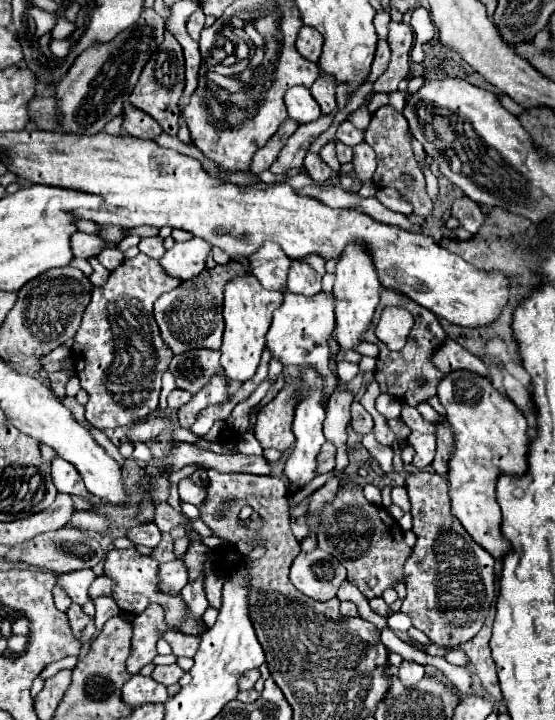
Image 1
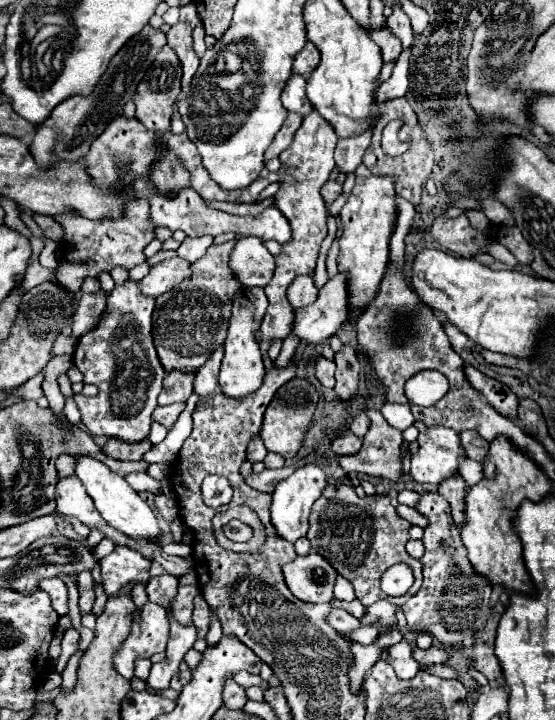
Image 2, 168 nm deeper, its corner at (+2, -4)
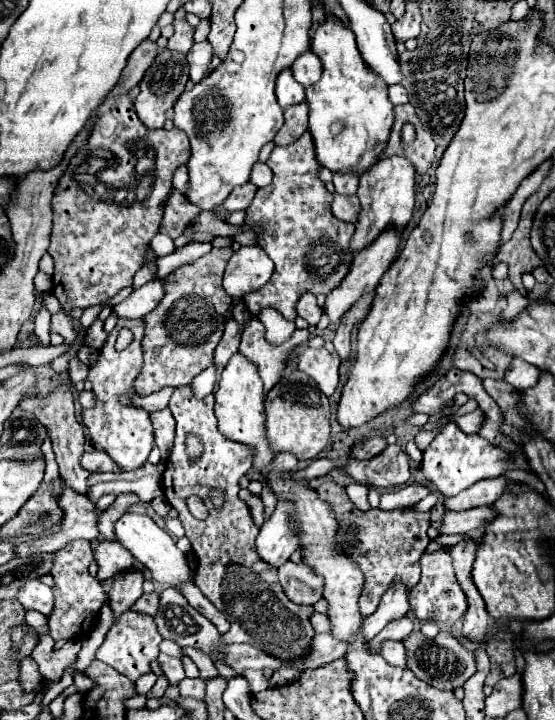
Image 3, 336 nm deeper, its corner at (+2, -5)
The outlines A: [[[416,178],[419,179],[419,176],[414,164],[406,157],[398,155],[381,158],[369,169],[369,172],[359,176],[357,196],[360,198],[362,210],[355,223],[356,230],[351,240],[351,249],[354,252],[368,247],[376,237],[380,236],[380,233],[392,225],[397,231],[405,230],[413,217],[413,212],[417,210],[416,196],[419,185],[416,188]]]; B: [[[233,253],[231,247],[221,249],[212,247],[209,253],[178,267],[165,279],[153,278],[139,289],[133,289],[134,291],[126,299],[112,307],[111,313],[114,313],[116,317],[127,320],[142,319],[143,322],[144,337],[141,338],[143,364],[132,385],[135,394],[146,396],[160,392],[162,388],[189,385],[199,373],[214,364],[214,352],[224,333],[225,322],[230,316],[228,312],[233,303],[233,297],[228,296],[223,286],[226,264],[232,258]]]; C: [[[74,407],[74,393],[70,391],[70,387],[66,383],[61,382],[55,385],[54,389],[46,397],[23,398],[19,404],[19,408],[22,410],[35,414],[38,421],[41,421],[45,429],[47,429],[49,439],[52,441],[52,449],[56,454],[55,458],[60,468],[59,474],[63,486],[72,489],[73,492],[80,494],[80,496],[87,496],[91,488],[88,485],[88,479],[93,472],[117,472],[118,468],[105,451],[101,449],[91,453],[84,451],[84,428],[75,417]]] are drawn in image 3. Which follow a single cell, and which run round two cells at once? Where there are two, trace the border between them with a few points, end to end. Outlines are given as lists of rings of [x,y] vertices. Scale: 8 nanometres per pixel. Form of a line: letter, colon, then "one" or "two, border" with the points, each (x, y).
A: one
B: two, border (163, 280), (161, 298), (142, 319)
C: two, border (84, 451), (81, 454), (79, 465), (92, 472)

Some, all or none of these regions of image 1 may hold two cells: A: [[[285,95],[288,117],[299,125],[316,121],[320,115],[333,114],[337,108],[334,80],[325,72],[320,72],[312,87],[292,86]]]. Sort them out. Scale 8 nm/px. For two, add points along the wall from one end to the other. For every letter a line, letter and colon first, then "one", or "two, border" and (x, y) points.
A: two, border (309, 88), (315, 101), (322, 114)

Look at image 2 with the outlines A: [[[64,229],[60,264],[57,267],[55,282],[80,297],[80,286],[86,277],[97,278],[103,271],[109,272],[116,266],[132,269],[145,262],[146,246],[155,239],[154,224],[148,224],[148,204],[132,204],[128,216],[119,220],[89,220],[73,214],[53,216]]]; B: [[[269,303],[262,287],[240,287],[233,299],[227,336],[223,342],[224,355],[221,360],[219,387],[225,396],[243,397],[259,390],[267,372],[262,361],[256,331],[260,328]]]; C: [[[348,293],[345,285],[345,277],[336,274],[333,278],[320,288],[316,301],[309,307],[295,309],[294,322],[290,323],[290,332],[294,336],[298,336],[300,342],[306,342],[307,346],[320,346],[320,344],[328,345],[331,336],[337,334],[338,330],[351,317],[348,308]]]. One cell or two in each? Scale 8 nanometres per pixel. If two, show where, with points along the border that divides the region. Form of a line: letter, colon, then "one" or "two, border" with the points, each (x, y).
A: one
B: one
C: one

